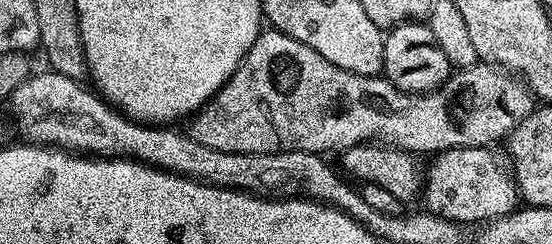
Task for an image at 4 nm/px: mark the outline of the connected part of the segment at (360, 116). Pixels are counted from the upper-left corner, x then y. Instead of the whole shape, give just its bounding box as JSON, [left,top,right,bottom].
[187,30,535,154]

